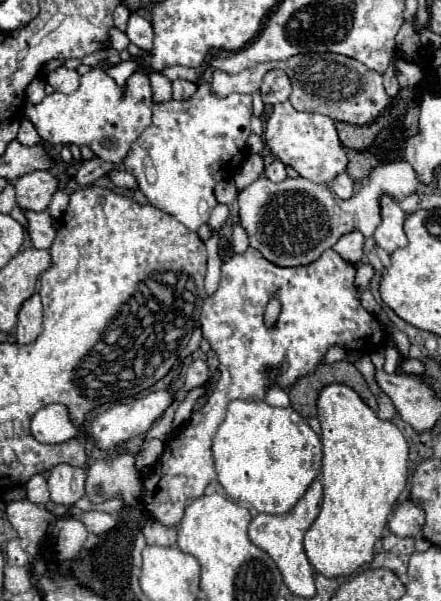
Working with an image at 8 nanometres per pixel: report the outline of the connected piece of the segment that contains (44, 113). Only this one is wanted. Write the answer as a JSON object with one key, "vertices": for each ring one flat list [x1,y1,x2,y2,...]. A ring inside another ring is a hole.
{"vertices":[[93,68,81,76,81,84,73,94,53,92,39,104,25,104,21,118,33,122,39,138,49,144,89,146,101,160,123,162,129,146,151,124,151,88,149,76,137,72,129,78,127,90,121,92,107,76,107,68]]}

